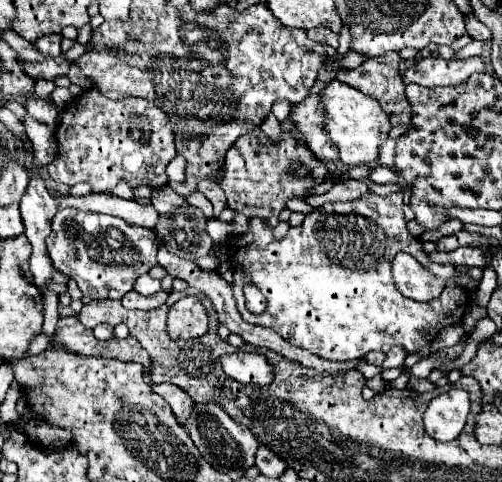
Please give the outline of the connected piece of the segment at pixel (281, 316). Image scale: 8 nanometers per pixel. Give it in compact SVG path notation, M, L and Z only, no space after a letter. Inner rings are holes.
M368 191L360 199L344 201L344 211L338 209L336 203L326 203L326 207L320 207L308 213L302 225L290 227L290 233L284 239L274 239L274 229L264 219L252 217L248 223L248 233L236 237L234 247L244 249L244 255L228 257L228 263L232 265L232 271L234 271L234 289L236 289L238 311L242 319L258 327L274 329L292 345L304 347L318 357L324 357L330 361L352 361L352 359L364 357L370 351L388 353L392 345L400 345L408 353L414 353L420 347L432 343L434 335L438 335L440 329L452 323L462 323L466 293L460 287L446 285L440 297L426 303L406 299L394 287L394 281L390 275L390 261L402 249L406 249L406 253L410 253L422 265L426 265L426 269L430 269L434 277L450 277L454 273L452 265L432 263L422 251L422 243L408 233L404 213L402 213L400 191L386 197L380 197ZM248 283L254 283L262 291L262 295L266 295L266 301L268 301L266 313L258 317L246 309L244 287Z

